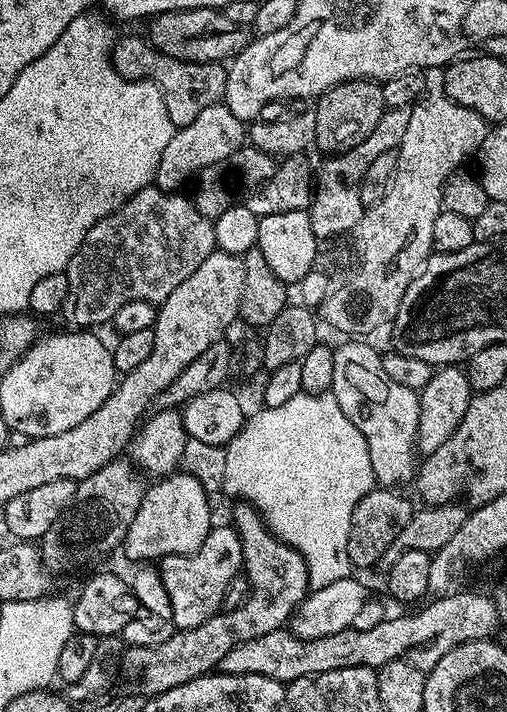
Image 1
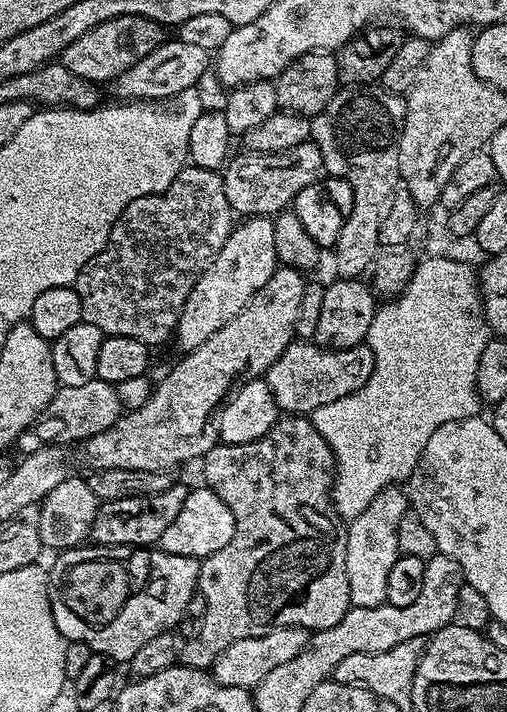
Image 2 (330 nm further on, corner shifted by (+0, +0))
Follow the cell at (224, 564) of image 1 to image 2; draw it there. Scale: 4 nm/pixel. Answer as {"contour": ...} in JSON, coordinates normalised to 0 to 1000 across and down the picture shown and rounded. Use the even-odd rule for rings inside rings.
{"contour":[[[217,764],[128,770],[95,805],[107,879],[134,902],[162,902],[225,930],[258,930],[296,896],[345,883],[394,819],[394,787],[318,775],[314,768]]]}

